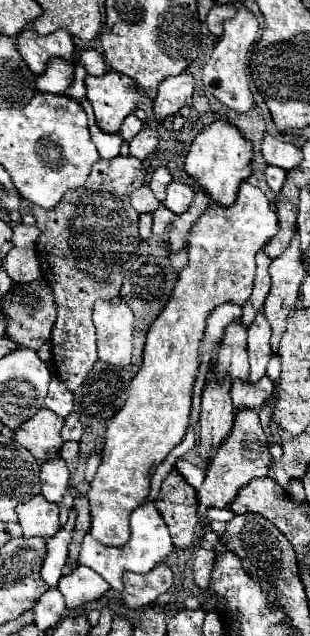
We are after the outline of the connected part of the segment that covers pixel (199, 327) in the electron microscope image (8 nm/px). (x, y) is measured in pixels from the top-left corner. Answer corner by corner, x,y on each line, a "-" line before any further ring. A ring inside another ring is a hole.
246,181
240,185
236,203
232,207
212,203
210,209
206,209
206,213
190,227
188,243
186,243
188,263
178,273
178,283
172,291
172,297
168,299
168,303
164,305
164,309
148,329
140,371
134,375
134,379
128,385
128,399
124,407
108,421
102,463
98,467
94,481
90,483
90,491
86,493
92,513
90,533
104,545
116,547
128,541
130,537
128,515
132,513
134,507
146,501
150,493
150,477
154,467
158,467
166,459
166,455
184,439
188,427
188,415
192,407
192,387
200,367
200,341
204,339
206,319
222,303
244,305
250,299
254,271
256,271
254,257
270,239
274,239
276,233
278,233
278,217
270,209
266,195
258,187

